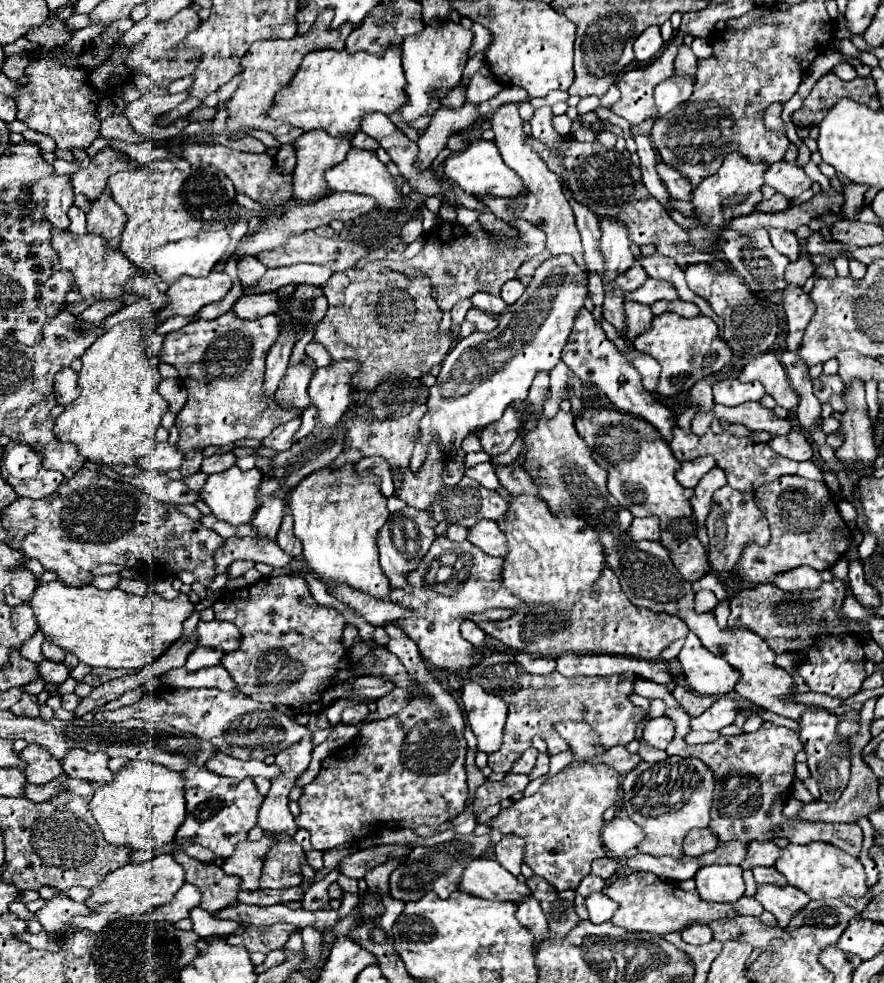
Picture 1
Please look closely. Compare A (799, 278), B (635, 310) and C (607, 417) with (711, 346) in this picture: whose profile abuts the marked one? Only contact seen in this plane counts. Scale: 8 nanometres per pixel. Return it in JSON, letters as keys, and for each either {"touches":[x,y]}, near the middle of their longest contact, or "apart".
{"A":"apart","B":{"touches":[644,330]},"C":"apart"}

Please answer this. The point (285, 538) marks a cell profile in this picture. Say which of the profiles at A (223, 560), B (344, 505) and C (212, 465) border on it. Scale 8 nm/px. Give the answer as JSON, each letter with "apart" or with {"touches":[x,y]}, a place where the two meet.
{"A":{"touches":[282,550]},"B":{"touches":[294,534]},"C":"apart"}

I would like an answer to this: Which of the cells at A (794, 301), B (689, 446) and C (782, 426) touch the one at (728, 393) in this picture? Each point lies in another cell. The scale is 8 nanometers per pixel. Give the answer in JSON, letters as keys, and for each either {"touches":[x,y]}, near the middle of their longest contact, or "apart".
{"A":"apart","B":"apart","C":{"touches":[737,405]}}

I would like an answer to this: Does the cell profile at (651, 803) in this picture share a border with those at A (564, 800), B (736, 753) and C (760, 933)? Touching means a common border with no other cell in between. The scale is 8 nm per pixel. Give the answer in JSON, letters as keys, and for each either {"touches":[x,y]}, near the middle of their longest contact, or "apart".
{"A":{"touches":[621,789]},"B":{"touches":[713,779]},"C":"apart"}

